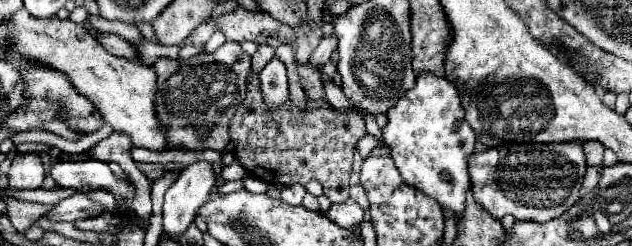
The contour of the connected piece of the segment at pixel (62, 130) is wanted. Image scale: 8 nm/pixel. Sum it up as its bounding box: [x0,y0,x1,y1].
[43,120,83,142]

